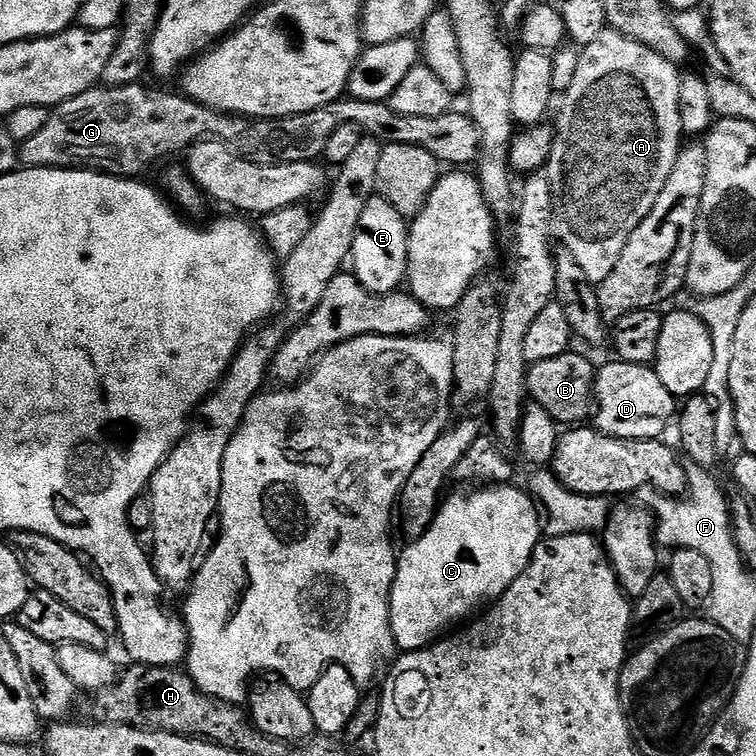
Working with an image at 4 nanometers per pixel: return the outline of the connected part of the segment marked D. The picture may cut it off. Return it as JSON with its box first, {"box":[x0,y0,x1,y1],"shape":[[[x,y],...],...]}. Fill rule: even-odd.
{"box":[594,362,678,440],"shape":[[[615,362],[601,367],[594,385],[594,427],[615,440],[658,440],[678,412],[677,397],[662,386],[655,367]]]}

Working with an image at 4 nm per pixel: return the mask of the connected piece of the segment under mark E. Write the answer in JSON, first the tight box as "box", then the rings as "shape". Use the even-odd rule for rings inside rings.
{"box":[350,194,409,296],"shape":[[[379,194],[366,202],[366,210],[362,210],[362,218],[358,218],[358,230],[354,234],[354,246],[350,257],[350,268],[367,292],[376,296],[384,296],[387,292],[397,291],[405,283],[408,275],[408,229],[409,221],[390,202],[386,202]]]}

